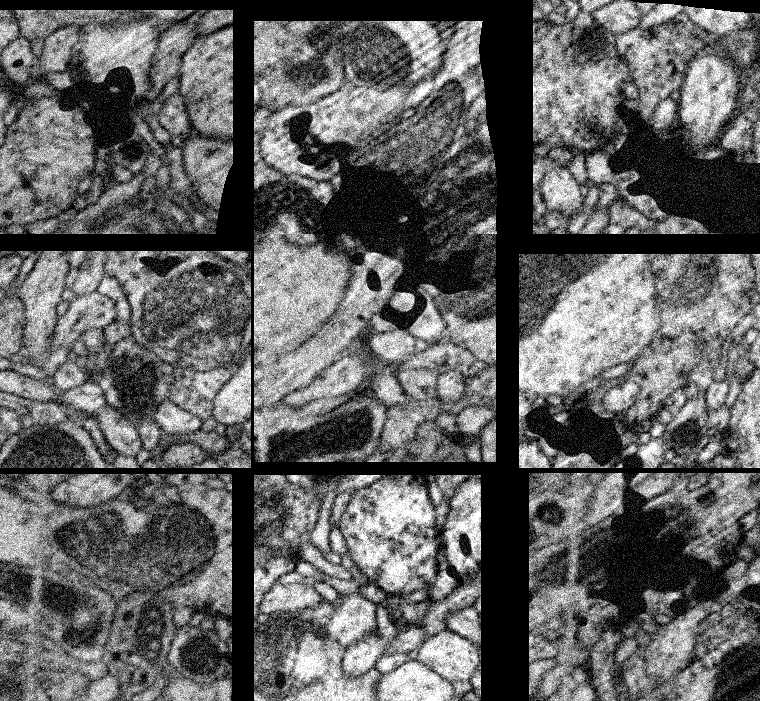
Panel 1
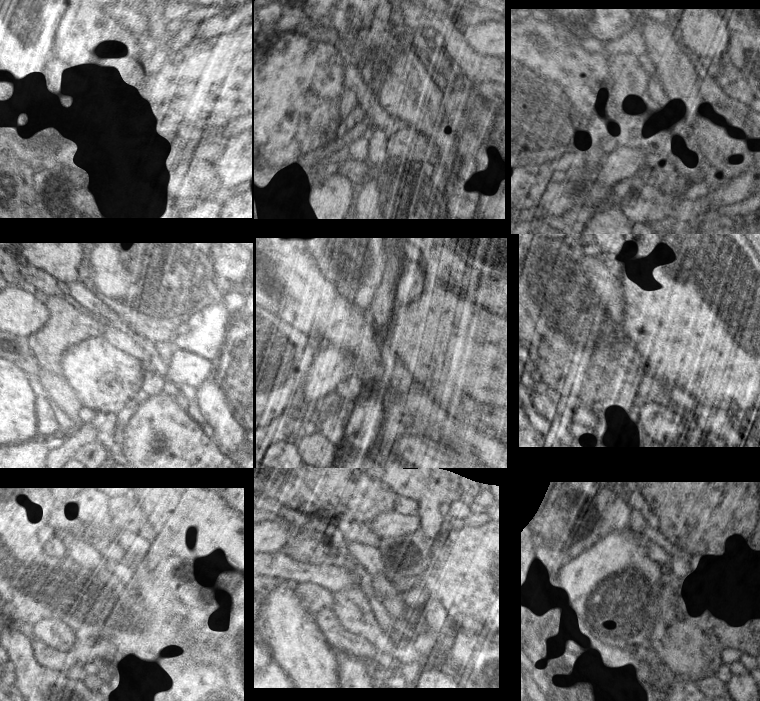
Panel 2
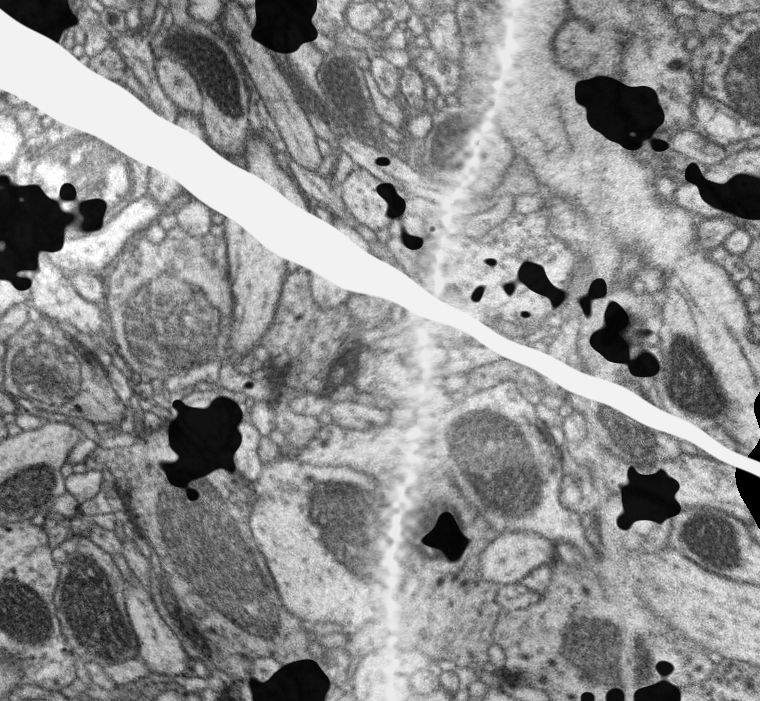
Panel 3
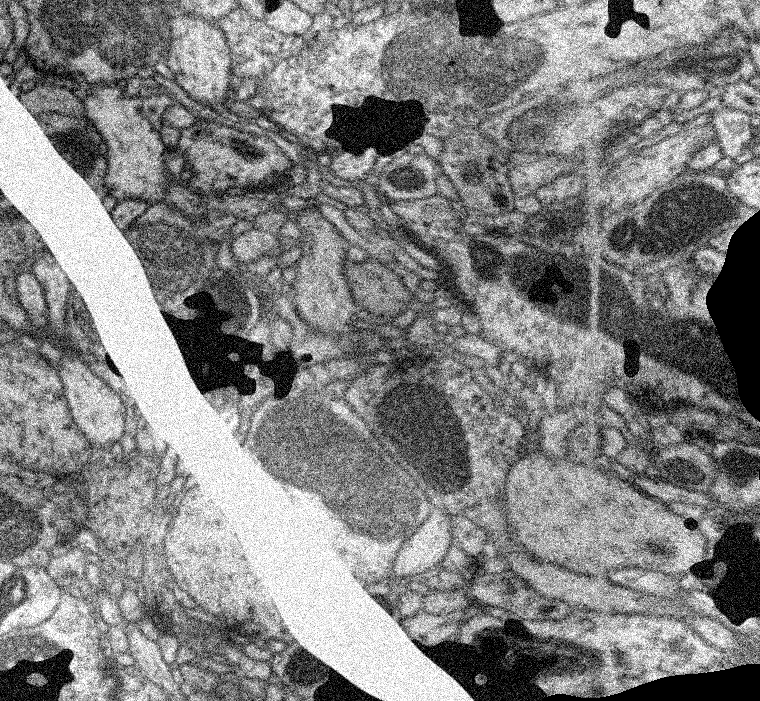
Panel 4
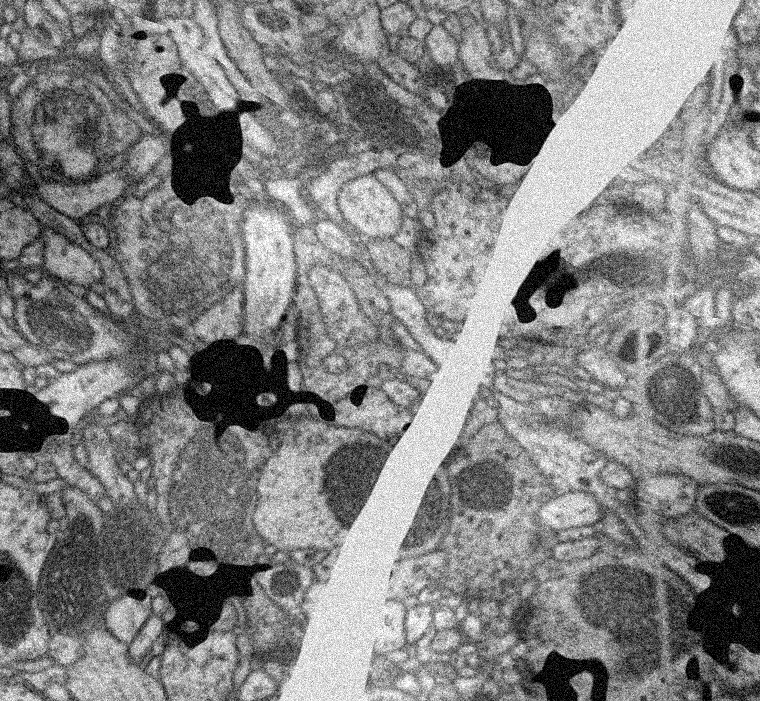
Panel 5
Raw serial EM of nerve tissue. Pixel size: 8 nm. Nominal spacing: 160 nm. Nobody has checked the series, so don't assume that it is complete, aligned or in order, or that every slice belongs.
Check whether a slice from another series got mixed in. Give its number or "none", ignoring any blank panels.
none

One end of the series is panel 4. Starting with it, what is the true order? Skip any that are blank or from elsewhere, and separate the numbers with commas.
4, 1, 2, 3, 5

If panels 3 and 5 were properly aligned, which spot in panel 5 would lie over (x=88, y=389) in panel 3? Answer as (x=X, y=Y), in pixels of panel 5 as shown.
(x=106, y=344)

